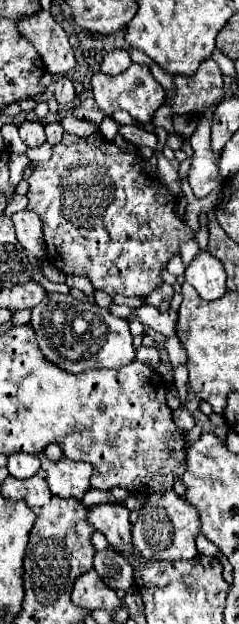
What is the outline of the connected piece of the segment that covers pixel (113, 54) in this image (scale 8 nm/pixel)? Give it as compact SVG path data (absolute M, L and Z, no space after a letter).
M116 49L116 51L110 51L108 55L104 55L100 71L106 75L118 75L118 73L126 71L130 67L130 63L132 63L132 59L130 59L128 51Z

